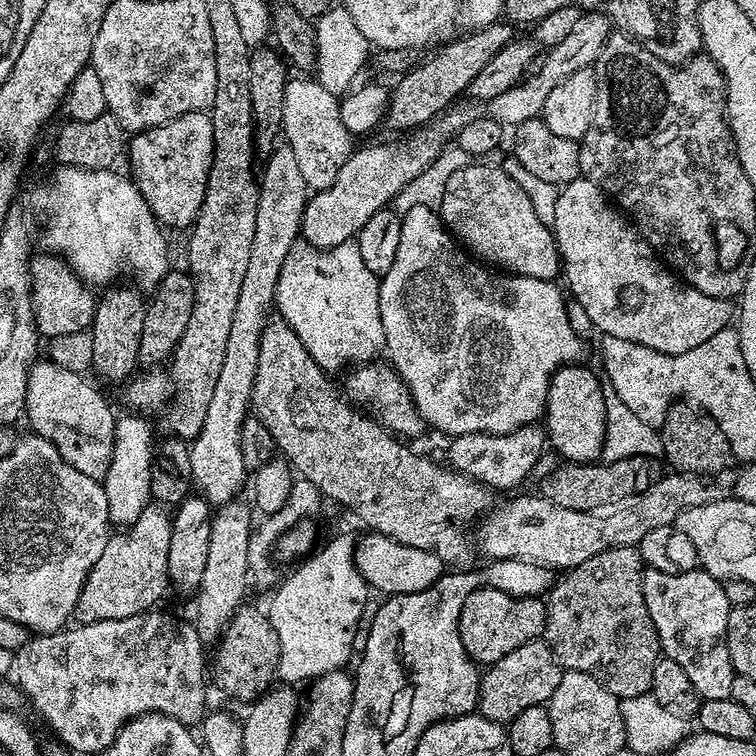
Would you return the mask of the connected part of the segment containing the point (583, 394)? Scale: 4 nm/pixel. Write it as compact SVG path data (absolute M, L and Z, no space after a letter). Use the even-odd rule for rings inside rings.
M583 363L566 364L552 375L542 417L547 443L556 447L561 461L574 464L599 461L606 438L606 398L602 398L601 377L584 367Z

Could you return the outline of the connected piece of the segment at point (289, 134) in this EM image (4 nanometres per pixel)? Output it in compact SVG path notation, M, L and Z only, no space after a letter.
M315 78L298 79L302 80L289 79L286 96L282 98L282 136L286 146L294 150L294 159L309 189L329 188L334 178L338 178L338 170L342 170L354 151L354 136L342 124L337 93L326 90L326 86L322 86Z

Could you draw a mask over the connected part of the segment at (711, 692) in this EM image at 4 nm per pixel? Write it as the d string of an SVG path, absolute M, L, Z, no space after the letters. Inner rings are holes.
M645 567L644 577L642 578L642 594L646 598L646 610L650 610L650 622L654 622L654 630L660 639L660 651L665 657L674 662L678 662L678 666L682 666L682 670L686 670L686 675L690 678L690 682L694 682L694 690L698 690L701 701L713 700L714 698L729 698L730 686L734 686L734 678L736 671L730 662L730 650L728 649L728 613L730 605L726 598L726 590L723 583L711 576L709 572L703 570L695 570L696 572L683 572L677 570L675 572L663 572L662 570L654 570Z

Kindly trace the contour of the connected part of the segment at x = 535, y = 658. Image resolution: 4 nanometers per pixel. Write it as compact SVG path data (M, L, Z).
M543 639L526 642L518 646L518 650L510 650L510 654L491 664L481 675L479 715L506 726L511 720L518 718L518 714L522 714L526 706L547 705L554 690L558 690L561 675L560 663Z

